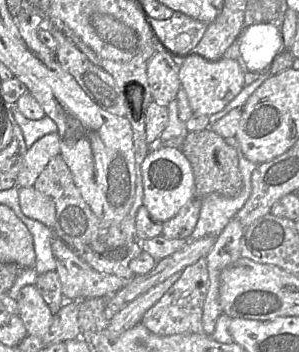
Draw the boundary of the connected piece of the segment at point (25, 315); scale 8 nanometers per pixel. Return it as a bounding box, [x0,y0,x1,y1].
[17,285,54,336]

